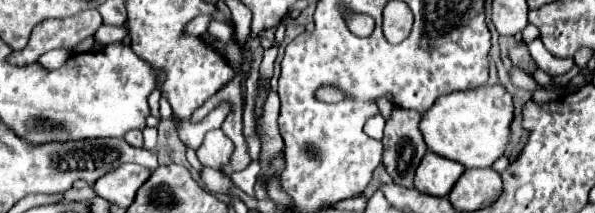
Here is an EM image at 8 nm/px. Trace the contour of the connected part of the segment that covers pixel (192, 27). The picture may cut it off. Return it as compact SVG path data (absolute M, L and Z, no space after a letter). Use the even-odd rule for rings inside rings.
M197 16L197 18L193 18L193 20L185 26L185 34L189 34L189 36L199 36L199 34L203 34L203 32L207 30L209 20L211 20L211 16Z

